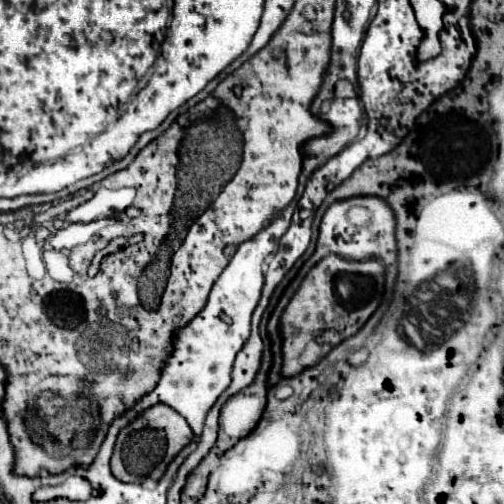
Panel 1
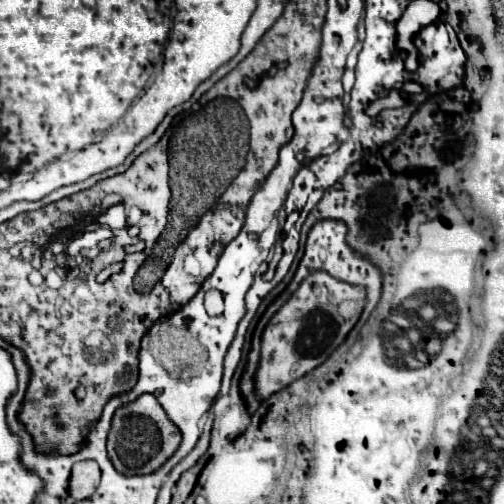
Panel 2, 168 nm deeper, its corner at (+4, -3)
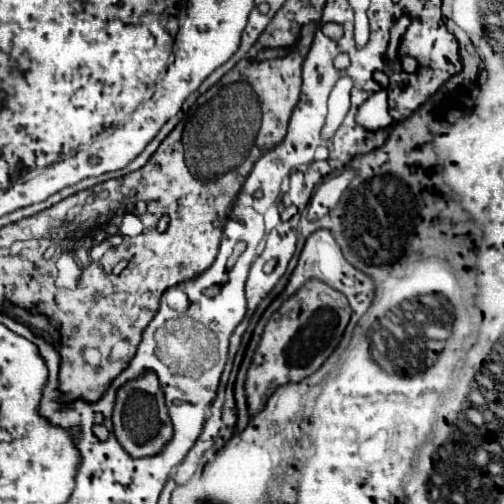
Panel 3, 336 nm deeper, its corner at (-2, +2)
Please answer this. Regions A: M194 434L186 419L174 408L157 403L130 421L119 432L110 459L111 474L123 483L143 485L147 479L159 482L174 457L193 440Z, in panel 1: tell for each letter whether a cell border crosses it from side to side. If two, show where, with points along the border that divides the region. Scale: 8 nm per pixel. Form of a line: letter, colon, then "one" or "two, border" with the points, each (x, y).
A: one

